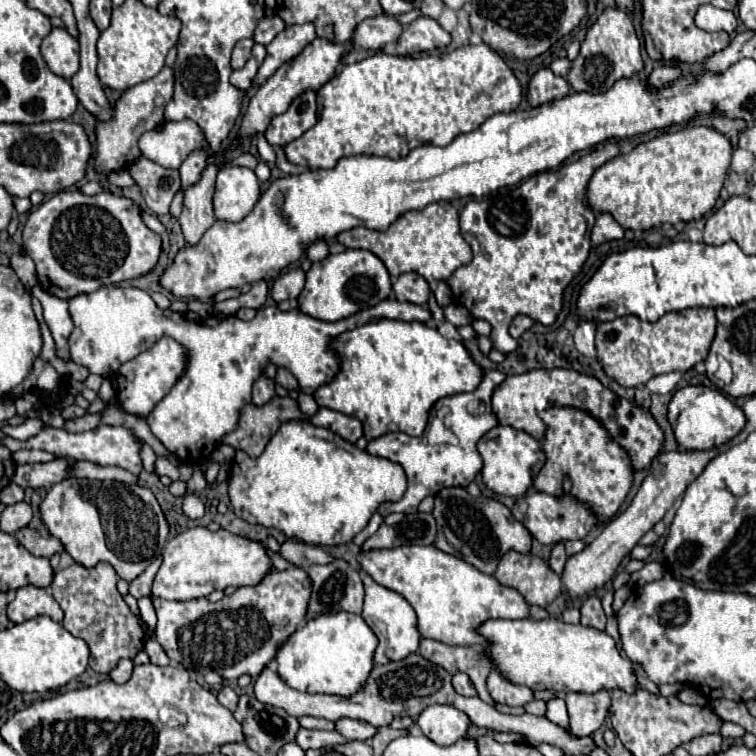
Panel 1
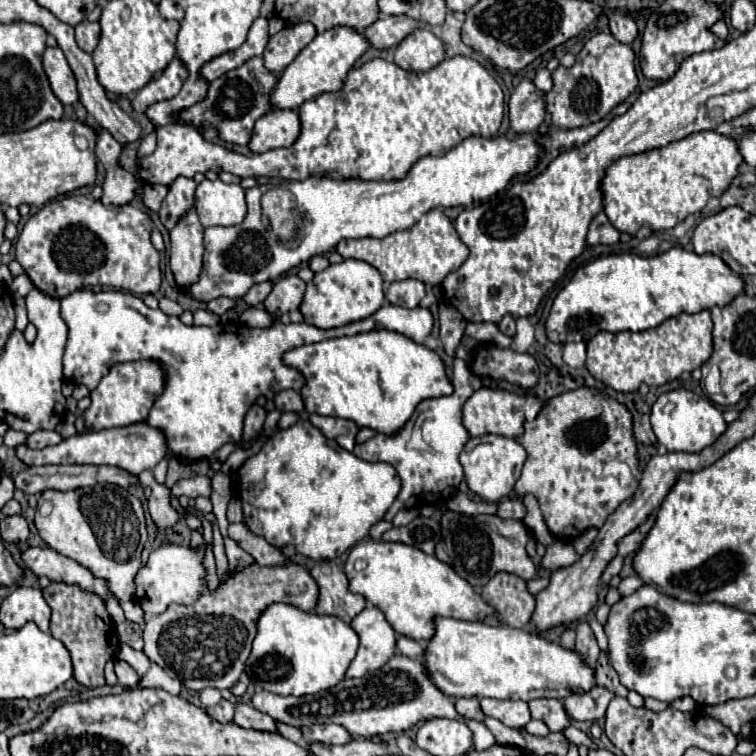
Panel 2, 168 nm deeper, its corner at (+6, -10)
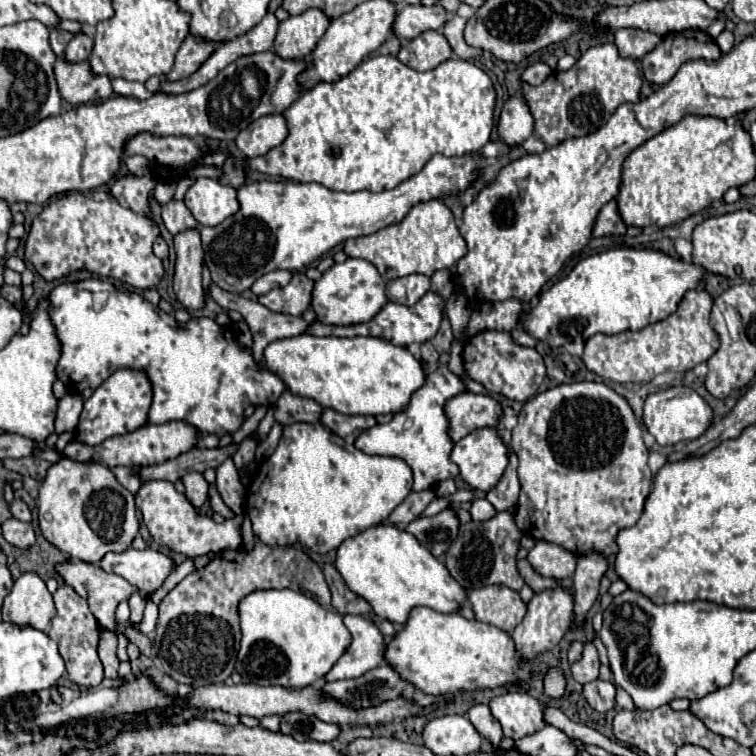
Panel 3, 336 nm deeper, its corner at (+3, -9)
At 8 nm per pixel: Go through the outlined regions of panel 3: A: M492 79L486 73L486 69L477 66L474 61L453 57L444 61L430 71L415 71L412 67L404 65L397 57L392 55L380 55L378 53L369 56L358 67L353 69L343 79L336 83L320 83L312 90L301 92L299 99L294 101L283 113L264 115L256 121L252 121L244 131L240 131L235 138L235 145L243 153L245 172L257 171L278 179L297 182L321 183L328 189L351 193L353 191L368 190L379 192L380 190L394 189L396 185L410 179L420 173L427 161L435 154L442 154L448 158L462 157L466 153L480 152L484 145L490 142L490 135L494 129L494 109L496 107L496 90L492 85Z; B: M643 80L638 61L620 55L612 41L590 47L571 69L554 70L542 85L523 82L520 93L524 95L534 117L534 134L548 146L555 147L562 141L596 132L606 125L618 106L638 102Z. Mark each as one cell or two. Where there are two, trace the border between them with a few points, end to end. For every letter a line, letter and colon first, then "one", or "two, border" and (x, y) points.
A: two, border (283, 114), (288, 133), (285, 139), (263, 154), (244, 157)
B: one

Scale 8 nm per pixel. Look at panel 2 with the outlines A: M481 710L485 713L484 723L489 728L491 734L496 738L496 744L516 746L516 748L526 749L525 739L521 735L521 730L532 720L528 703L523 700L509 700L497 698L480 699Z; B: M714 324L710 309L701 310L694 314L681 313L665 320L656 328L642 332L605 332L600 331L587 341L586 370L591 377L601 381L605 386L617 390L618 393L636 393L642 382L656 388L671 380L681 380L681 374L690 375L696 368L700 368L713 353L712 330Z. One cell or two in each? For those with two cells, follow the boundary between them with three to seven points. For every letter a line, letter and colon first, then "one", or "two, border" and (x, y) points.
A: two, border (486, 717), (495, 717), (505, 725), (520, 731)
B: one

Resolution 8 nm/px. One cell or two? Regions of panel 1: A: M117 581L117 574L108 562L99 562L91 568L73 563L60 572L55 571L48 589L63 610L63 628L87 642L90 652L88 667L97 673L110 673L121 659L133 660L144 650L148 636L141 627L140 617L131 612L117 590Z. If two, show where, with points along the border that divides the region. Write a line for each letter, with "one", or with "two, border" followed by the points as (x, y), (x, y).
A: one

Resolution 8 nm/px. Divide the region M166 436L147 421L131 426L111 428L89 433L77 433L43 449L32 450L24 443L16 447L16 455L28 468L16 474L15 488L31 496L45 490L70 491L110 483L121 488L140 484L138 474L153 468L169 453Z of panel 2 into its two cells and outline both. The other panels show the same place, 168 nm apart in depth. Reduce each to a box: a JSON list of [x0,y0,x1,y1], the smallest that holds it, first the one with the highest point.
[[16,421,169,474],[14,465,140,496]]

